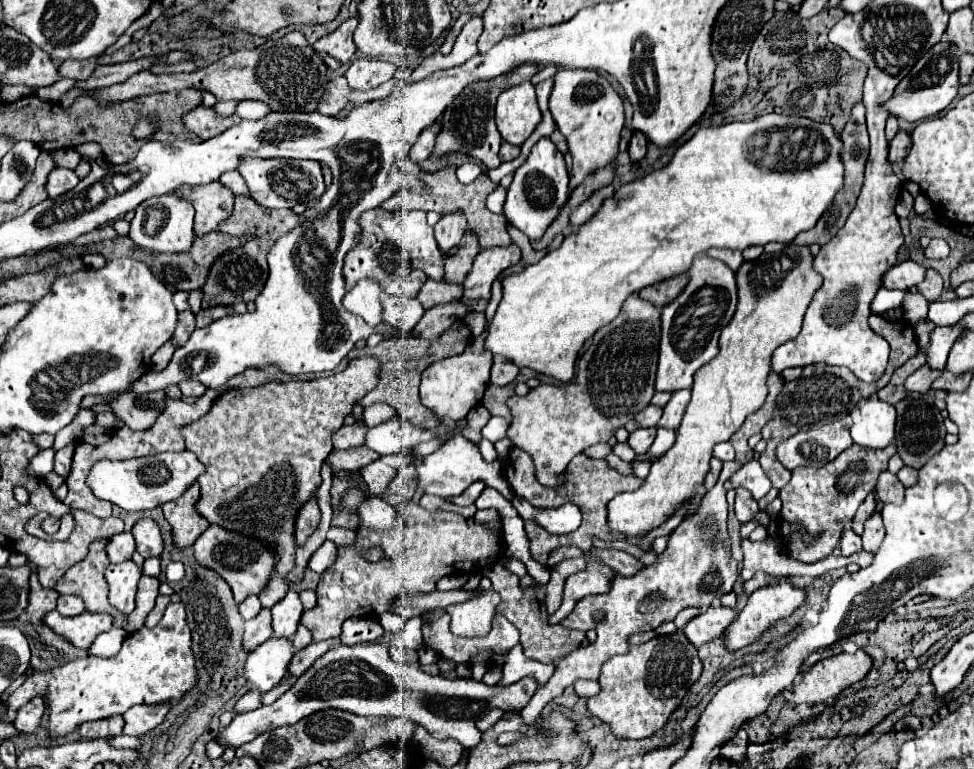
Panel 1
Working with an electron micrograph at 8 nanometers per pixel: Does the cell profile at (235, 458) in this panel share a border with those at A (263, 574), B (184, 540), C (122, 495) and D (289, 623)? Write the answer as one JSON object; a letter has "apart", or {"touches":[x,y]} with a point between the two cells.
{"A":{"touches":[261,541]},"B":{"touches":[197,502]},"C":{"touches":[198,460]},"D":{"touches":[281,600]}}

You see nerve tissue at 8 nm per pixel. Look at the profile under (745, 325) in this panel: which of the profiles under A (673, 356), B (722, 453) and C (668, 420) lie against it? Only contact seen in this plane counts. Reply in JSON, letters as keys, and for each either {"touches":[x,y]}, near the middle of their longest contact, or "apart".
{"A":{"touches":[721,331]},"B":{"touches":[718,443]},"C":{"touches":[685,410]}}

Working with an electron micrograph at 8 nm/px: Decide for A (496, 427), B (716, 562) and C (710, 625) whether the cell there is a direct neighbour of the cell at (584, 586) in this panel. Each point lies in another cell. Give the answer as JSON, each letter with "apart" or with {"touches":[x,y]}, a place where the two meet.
{"A":"apart","B":{"touches":[588,595]},"C":"apart"}

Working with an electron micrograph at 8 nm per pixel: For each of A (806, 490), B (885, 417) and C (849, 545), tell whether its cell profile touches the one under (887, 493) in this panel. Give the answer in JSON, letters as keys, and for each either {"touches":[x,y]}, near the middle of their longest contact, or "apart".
{"A":{"touches":[877,479]},"B":"apart","C":"apart"}

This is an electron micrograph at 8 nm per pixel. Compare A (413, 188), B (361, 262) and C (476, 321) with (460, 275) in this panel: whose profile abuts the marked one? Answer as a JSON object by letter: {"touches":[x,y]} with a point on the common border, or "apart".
{"A":{"touches":[476,238]},"B":{"touches":[443,268]},"C":"apart"}

